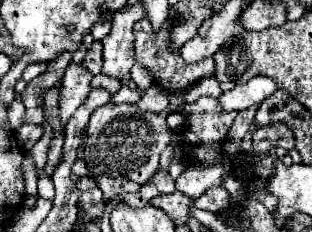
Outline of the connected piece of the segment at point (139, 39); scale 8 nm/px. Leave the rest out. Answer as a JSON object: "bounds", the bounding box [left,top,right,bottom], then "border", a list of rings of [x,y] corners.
{"bounds":[134,20,214,92],"border":[[[138,20],[134,24],[134,60],[138,64],[142,64],[156,80],[156,84],[164,84],[164,88],[168,88],[168,92],[178,92],[184,90],[188,86],[192,86],[194,82],[198,82],[204,76],[212,76],[214,74],[214,60],[202,60],[202,64],[186,64],[184,60],[180,60],[178,52],[170,52],[168,50],[168,22],[164,24],[164,30],[160,32],[152,32],[148,20]]]}

